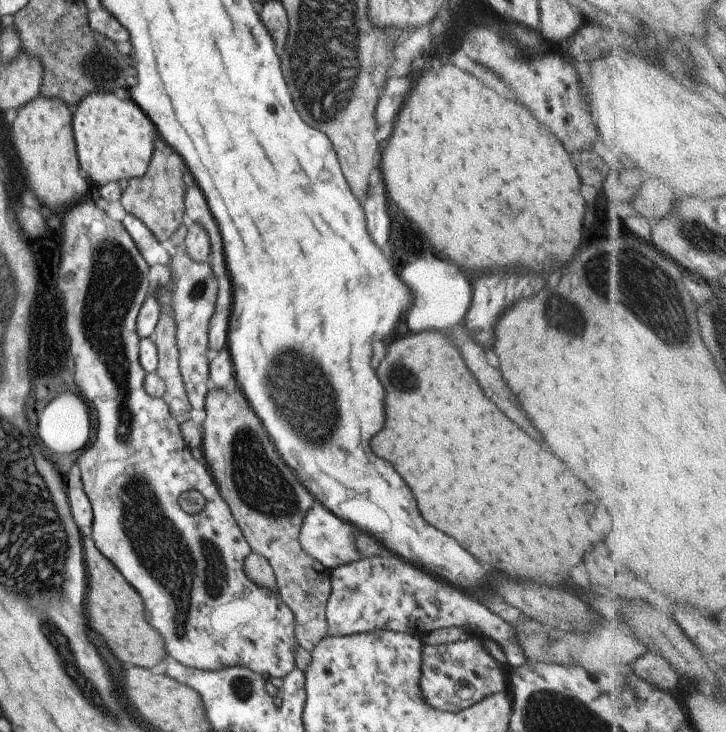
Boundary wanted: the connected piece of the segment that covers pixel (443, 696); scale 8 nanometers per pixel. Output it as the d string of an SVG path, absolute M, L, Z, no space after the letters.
M474 634L452 643L423 645L420 690L424 700L432 708L456 713L474 706L492 694L504 692L506 678L498 661L484 649L482 638Z

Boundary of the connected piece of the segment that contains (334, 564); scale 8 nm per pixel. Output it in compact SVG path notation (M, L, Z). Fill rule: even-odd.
M314 506L312 512L306 512L302 524L298 536L302 550L326 568L332 570L362 557L356 548L354 528L340 522L322 506Z

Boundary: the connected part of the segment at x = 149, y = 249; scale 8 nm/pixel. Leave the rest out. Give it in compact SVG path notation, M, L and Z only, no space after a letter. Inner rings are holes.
M126 213L124 221L121 223L125 226L130 238L134 241L149 267L156 264L166 266L170 262L171 256L166 248L161 245L161 242L152 234L152 231L138 218Z

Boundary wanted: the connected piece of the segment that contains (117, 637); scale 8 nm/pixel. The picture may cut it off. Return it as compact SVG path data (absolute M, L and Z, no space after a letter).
M82 537L84 560L88 576L88 596L86 596L86 617L89 627L98 632L108 646L108 650L127 666L155 666L168 658L164 640L160 632L148 624L144 604L140 595L121 572L96 548L92 537Z

